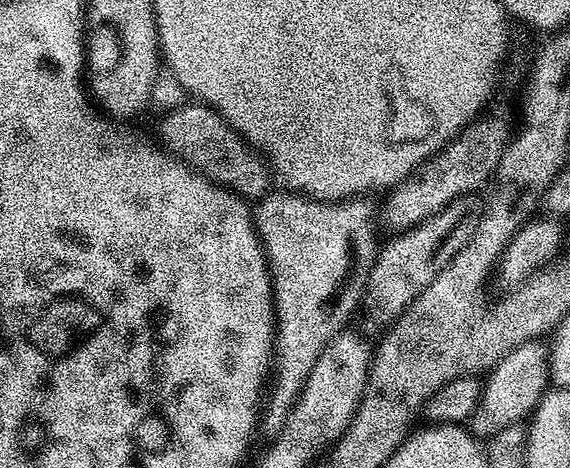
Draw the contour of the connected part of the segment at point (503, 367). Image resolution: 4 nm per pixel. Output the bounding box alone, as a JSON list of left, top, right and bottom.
[468,342,550,437]

